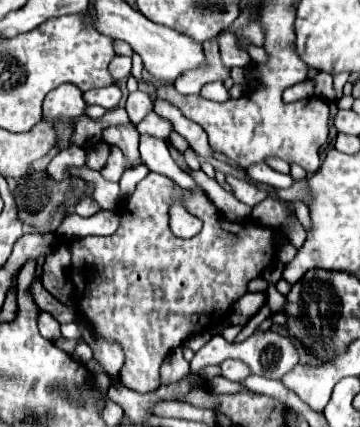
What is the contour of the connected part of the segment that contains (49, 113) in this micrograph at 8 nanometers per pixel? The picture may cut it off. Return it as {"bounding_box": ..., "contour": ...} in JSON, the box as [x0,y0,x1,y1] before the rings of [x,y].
{"bounding_box":[44,84,86,150],"contour":[[[64,84],[58,86],[56,90],[52,90],[46,100],[44,100],[44,118],[50,120],[58,120],[58,148],[64,150],[68,146],[72,146],[70,142],[70,120],[76,116],[84,114],[84,106],[86,102],[82,100],[82,92],[72,86],[72,84]]]}

